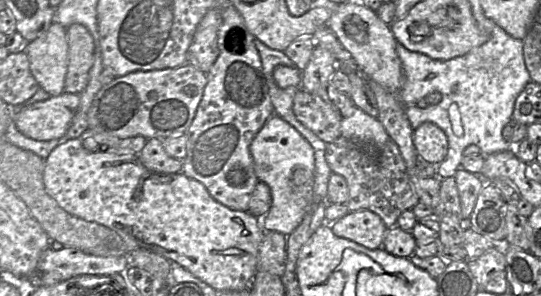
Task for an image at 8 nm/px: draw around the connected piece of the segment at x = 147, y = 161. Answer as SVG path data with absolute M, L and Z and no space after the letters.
M148 140L137 156L142 165L151 172L175 174L182 171L183 161L172 158L166 153L163 140Z

